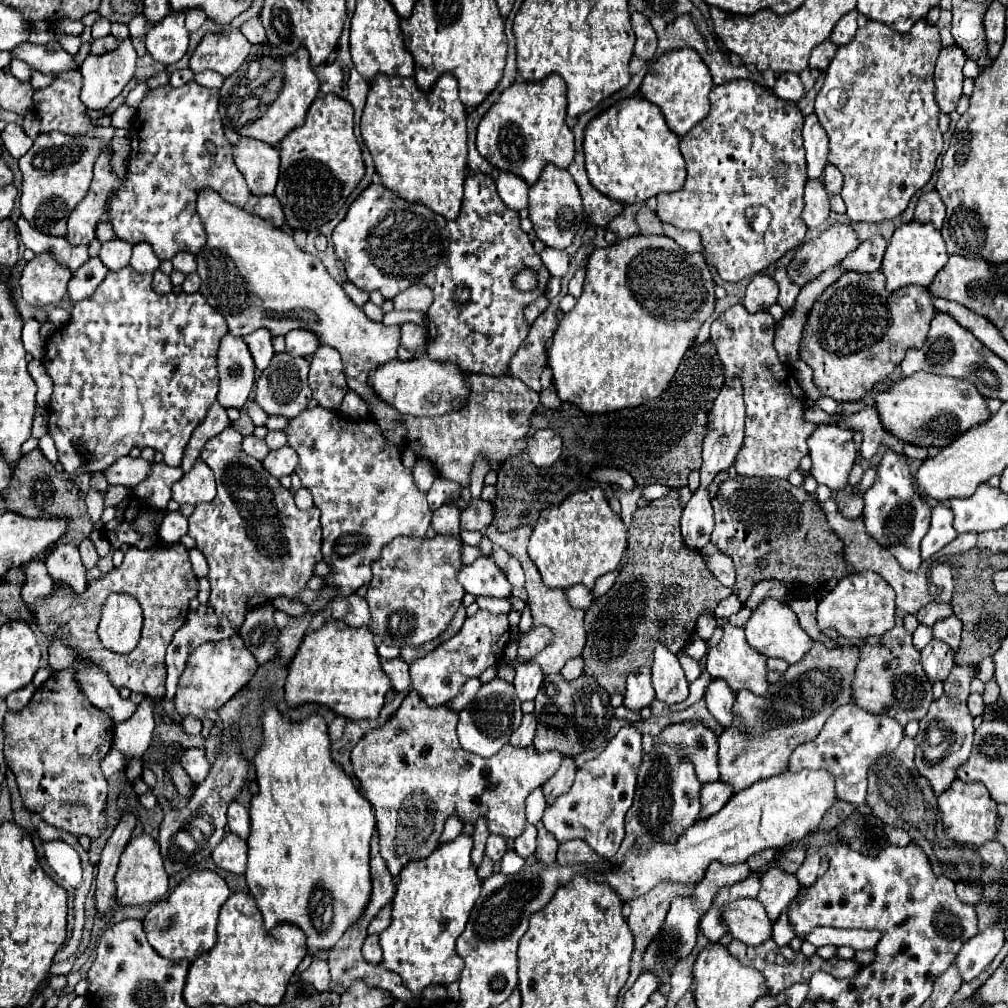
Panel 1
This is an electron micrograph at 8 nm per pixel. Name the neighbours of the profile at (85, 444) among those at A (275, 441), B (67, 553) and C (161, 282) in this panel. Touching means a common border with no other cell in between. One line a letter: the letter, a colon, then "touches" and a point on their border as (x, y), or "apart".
A: apart
B: apart
C: touches (155, 291)

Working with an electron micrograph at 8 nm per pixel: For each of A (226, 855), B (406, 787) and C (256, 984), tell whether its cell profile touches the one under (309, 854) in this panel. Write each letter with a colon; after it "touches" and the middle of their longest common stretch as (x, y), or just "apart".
A: touches (246, 856)
B: touches (369, 803)
C: touches (279, 922)

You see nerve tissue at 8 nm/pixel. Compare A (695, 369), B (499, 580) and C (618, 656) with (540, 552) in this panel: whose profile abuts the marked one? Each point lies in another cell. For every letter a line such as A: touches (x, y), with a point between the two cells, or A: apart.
A: touches (554, 504)
B: apart
C: touches (627, 539)

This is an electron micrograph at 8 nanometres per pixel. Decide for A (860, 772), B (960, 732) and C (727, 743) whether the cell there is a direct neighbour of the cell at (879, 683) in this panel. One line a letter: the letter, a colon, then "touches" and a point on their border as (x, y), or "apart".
A: touches (878, 713)
B: touches (927, 711)
C: touches (852, 673)

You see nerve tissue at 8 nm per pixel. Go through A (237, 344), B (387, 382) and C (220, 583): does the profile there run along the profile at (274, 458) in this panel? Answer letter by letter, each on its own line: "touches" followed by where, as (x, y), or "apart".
A: apart
B: apart
C: touches (269, 471)

